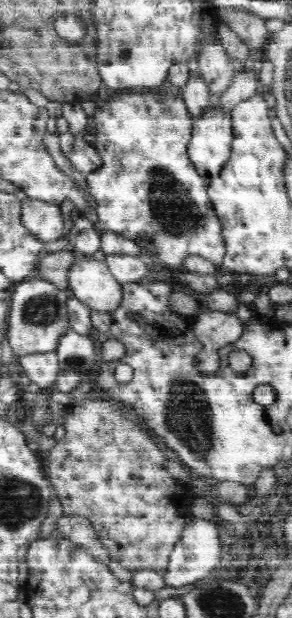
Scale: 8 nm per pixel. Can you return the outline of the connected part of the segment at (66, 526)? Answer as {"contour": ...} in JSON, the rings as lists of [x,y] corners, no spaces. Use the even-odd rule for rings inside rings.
{"contour":[[[64,514],[61,518],[57,519],[57,524],[65,538],[76,542],[76,545],[87,547],[88,551],[97,560],[106,564],[108,559],[111,559],[110,555],[108,555],[108,548],[100,542],[88,518],[80,514]]]}

